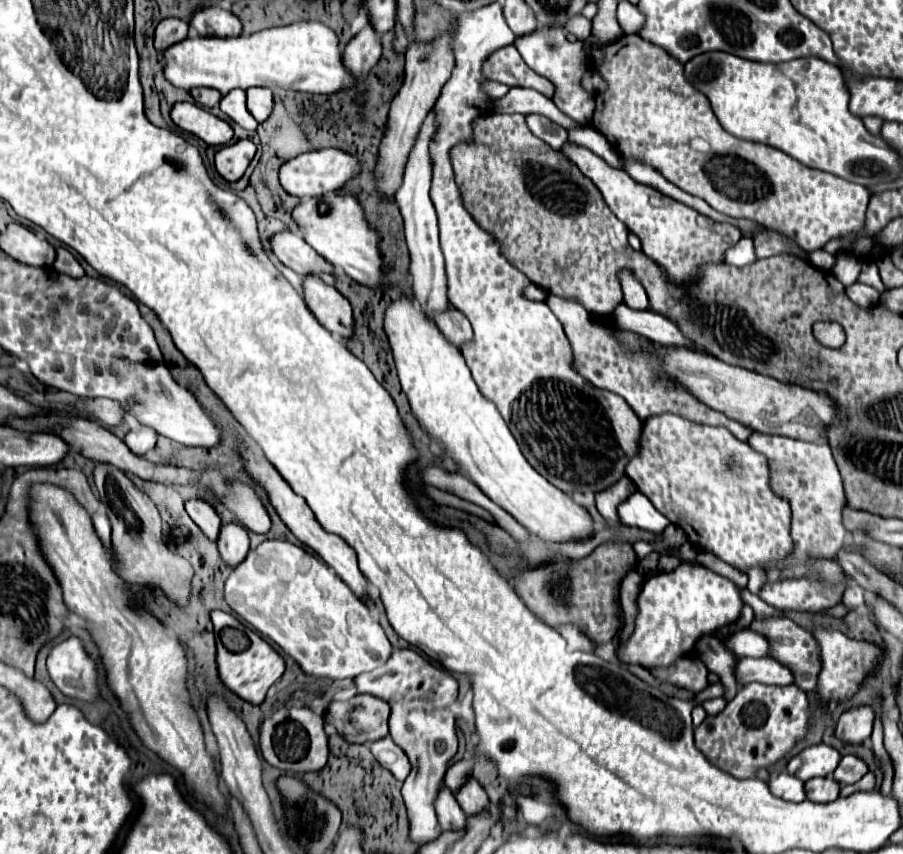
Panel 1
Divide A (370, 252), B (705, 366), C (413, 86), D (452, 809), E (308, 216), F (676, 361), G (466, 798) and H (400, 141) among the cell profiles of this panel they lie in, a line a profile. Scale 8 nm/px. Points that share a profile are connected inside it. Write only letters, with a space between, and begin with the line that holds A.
A E
B F
C H
D
G

